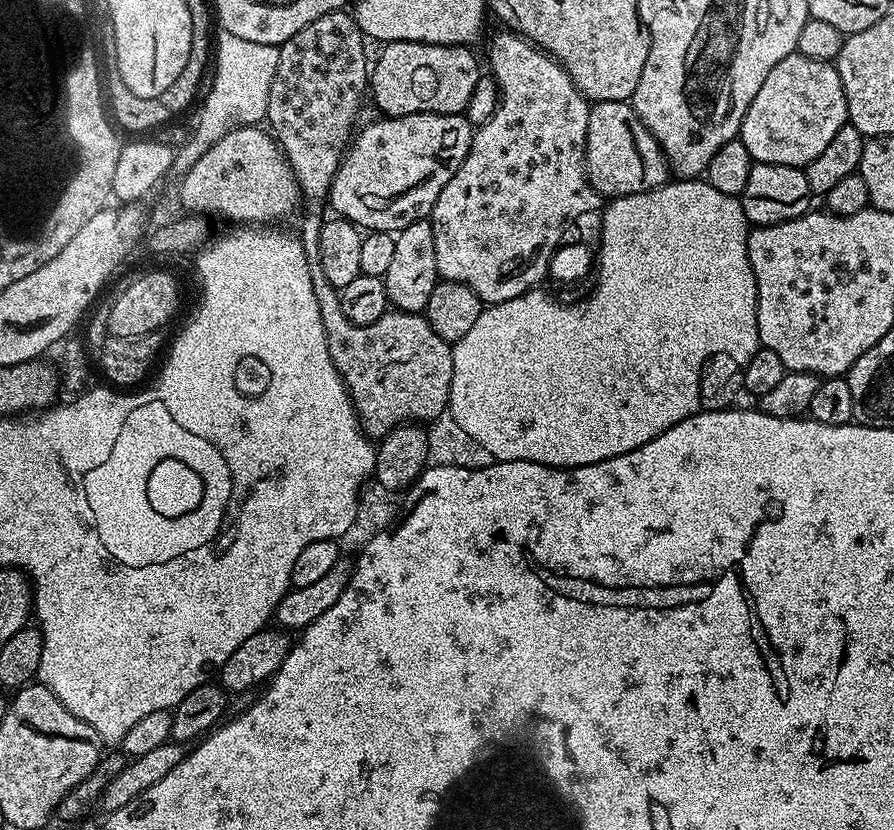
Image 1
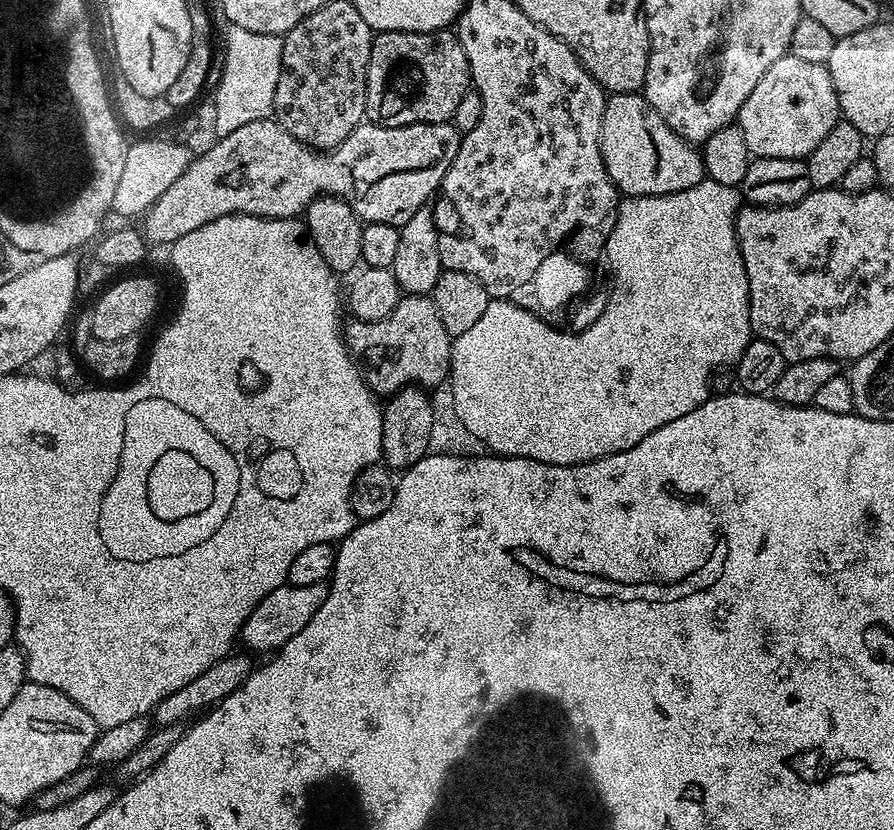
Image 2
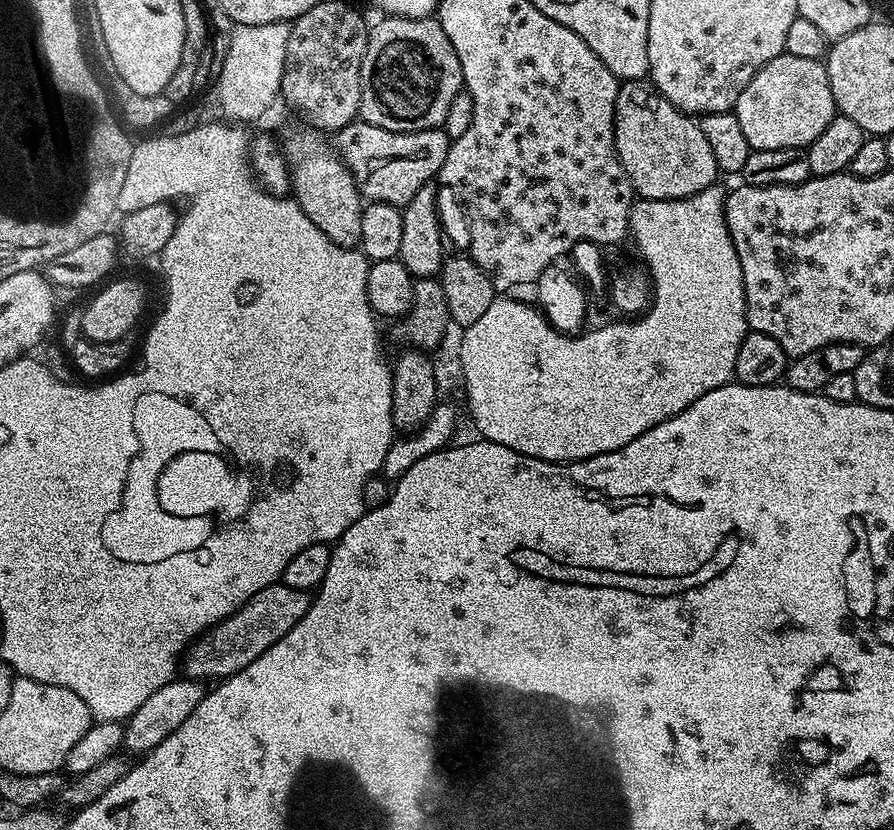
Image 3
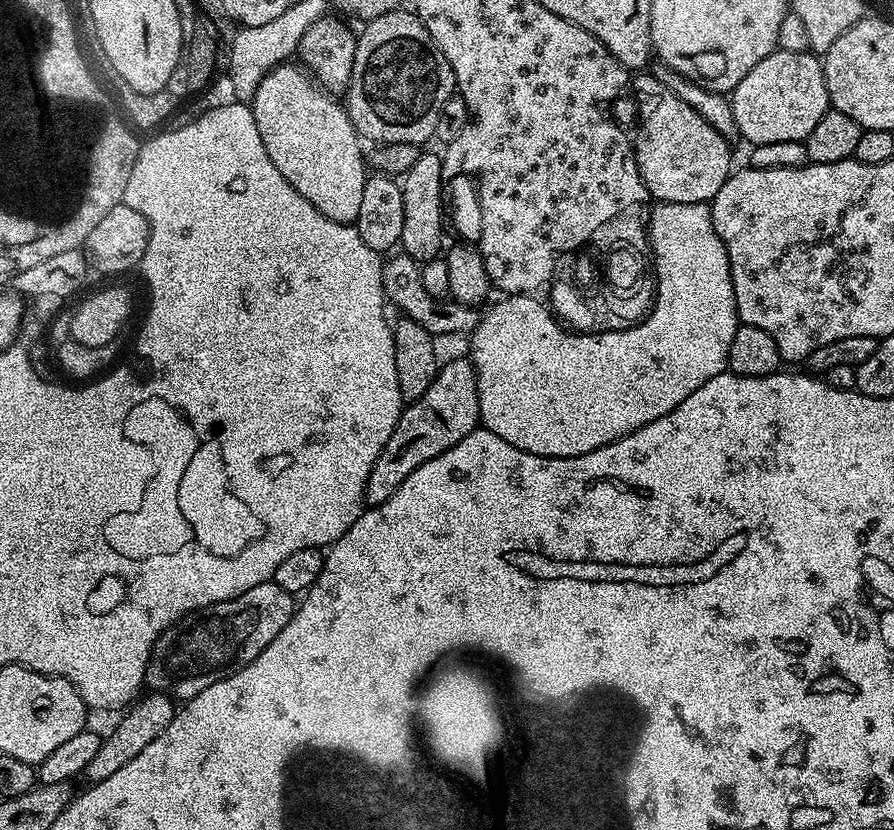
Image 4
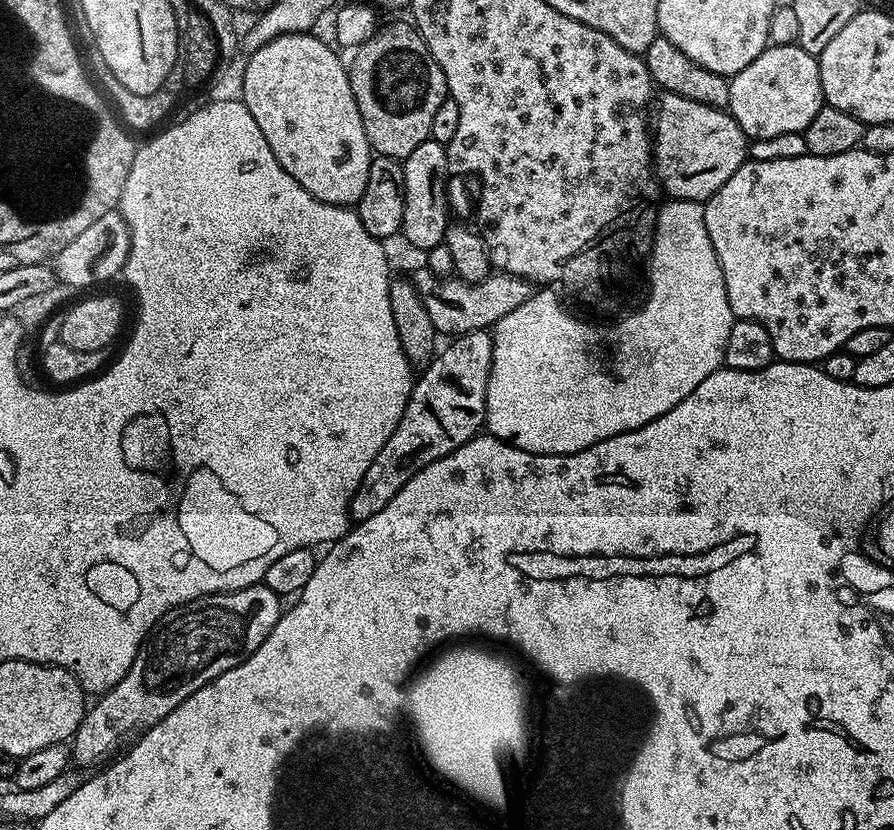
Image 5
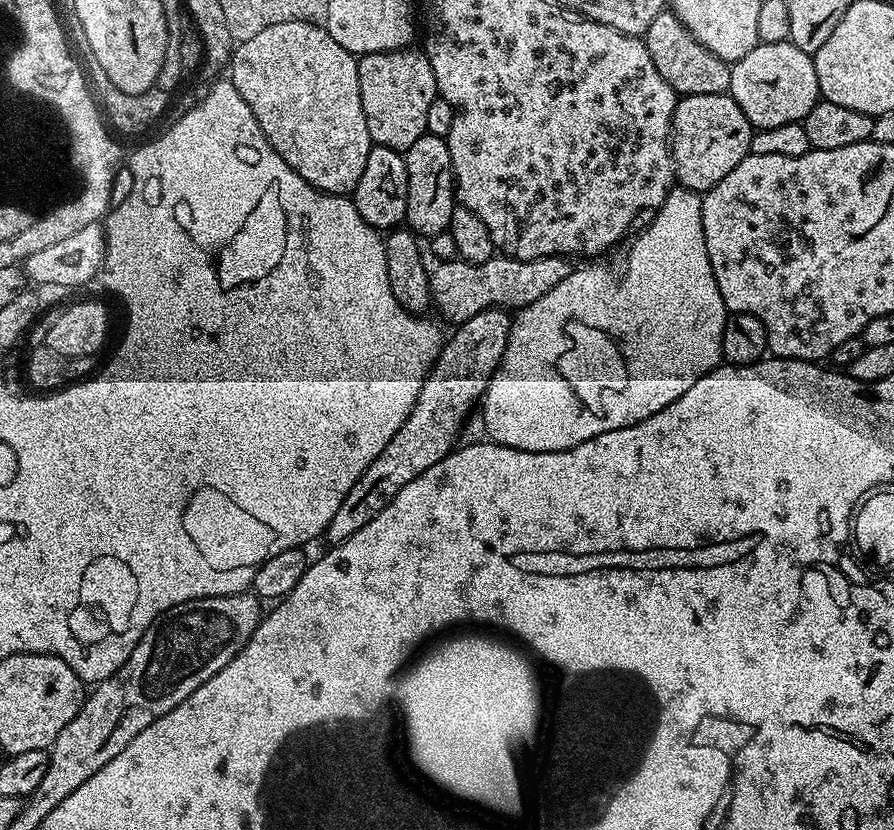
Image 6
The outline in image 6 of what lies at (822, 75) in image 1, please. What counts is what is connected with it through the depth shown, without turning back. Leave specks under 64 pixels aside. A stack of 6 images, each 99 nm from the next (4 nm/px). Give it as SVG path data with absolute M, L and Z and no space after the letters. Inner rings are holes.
M788 40L773 44L757 44L750 54L731 65L728 92L742 106L742 114L752 123L753 129L773 128L799 124L821 99L815 59L798 50Z

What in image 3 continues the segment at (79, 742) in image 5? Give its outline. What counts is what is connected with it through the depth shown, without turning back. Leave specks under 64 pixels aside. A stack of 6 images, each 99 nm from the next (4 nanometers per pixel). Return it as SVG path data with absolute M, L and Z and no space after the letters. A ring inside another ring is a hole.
M283 582L271 584L266 590L254 594L237 612L208 629L203 636L197 636L188 645L182 657L183 675L194 680L216 682L238 674L238 670L246 670L254 658L274 646L274 642L282 639L304 617L309 603L309 593L294 590Z

